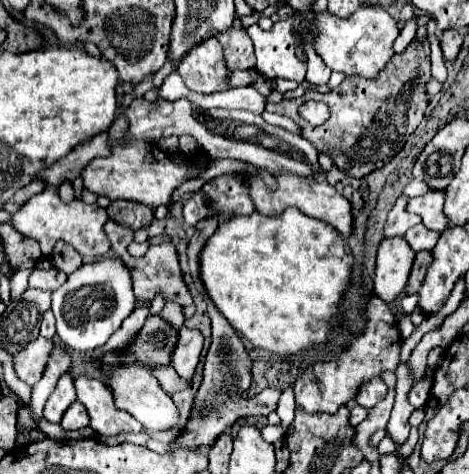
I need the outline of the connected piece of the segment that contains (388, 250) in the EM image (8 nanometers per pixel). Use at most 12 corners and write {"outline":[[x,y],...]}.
{"outline":[[403,237],[381,241],[373,293],[387,305],[405,289],[415,253]]}

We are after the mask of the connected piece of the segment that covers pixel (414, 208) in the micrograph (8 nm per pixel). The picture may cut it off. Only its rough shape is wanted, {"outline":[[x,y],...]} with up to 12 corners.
{"outline":[[443,191],[409,199],[427,229],[445,231]]}

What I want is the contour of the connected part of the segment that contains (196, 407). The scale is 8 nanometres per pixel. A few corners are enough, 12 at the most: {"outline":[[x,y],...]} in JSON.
{"outline":[[209,301],[213,339],[181,447],[211,447],[243,417],[251,359]]}

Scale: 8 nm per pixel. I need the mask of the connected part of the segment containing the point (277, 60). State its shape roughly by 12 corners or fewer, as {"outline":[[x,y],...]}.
{"outline":[[301,13],[247,29],[267,79],[303,83]]}

